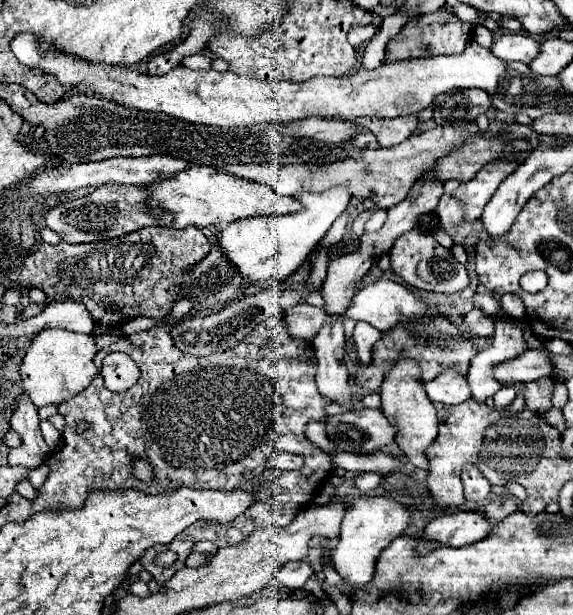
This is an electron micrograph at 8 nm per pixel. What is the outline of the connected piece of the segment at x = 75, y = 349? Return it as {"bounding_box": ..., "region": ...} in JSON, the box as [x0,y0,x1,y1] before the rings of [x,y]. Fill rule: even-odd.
{"bounding_box":[20,329,98,407],"region":[[[44,329],[36,333],[20,367],[24,389],[32,397],[32,403],[36,407],[44,407],[50,403],[58,405],[78,395],[84,387],[88,387],[88,383],[98,373],[92,361],[96,353],[98,349],[92,333],[86,335],[86,333],[72,333],[64,329]]]}

